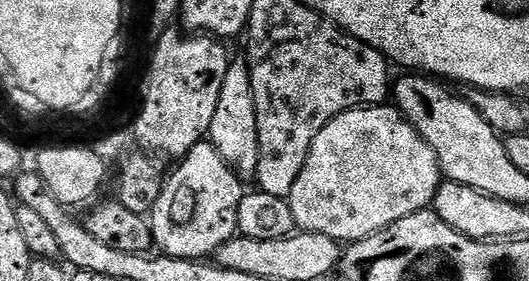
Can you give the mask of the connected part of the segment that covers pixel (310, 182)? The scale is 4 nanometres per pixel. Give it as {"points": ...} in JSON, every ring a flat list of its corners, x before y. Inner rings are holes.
{"points":[[366,106,339,114,319,130,287,199,300,231,327,234,327,238,352,242,399,222,399,218,407,218,407,214,426,211,442,182,435,150,427,146,404,114,396,106]]}

